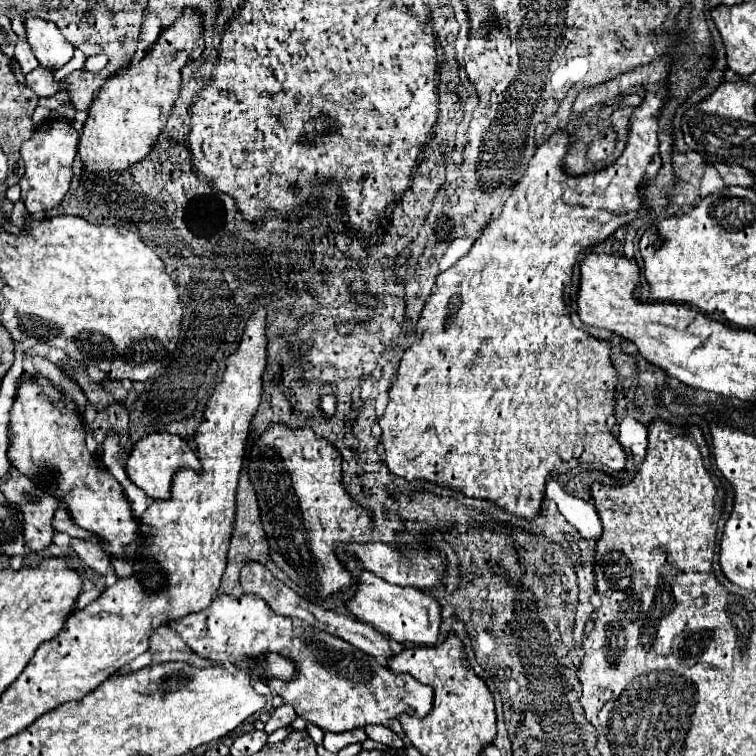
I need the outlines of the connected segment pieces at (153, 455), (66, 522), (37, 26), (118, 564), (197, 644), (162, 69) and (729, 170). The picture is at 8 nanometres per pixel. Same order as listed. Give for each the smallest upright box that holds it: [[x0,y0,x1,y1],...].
[[125,432,201,500],[53,504,97,540],[25,14,75,70],[111,558,133,578],[169,594,433,732],[79,10,203,178],[715,164,753,188]]

